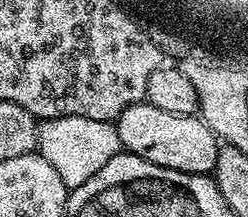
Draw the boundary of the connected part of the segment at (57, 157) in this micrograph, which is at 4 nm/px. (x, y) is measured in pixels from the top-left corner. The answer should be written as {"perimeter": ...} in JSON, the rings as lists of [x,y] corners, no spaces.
{"perimeter":[[[81,116],[47,118],[37,128],[37,150],[50,167],[62,177],[70,189],[81,186],[86,179],[101,170],[121,150],[113,122],[85,119]]]}

